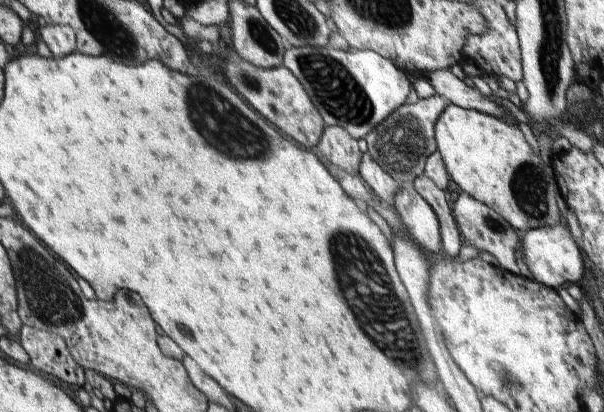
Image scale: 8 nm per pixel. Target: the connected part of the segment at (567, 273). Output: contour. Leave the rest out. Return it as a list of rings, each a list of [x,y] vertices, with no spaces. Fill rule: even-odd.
[[[567,224],[540,226],[527,231],[522,234],[520,249],[524,253],[524,262],[528,265],[534,281],[556,291],[580,281],[588,271],[582,260],[582,249],[576,244]]]

